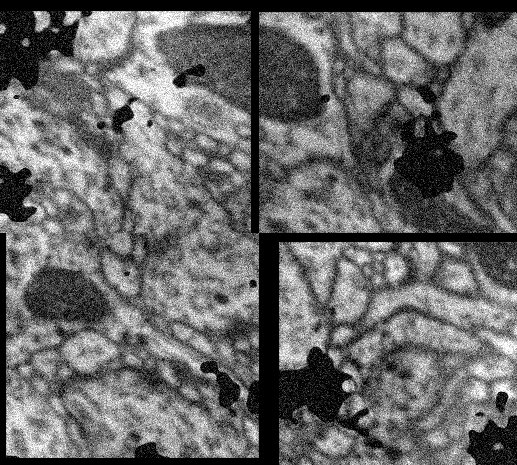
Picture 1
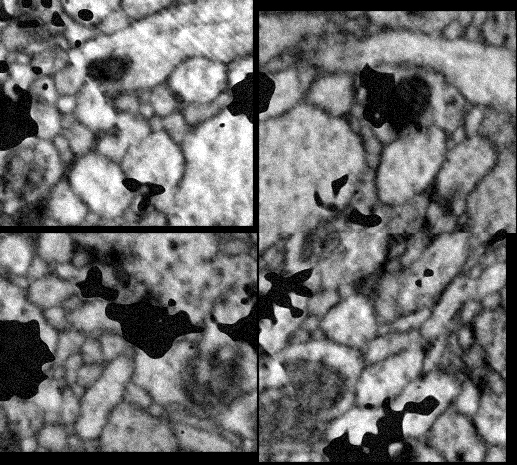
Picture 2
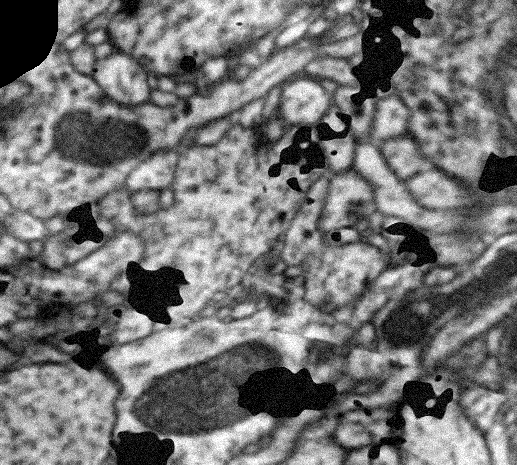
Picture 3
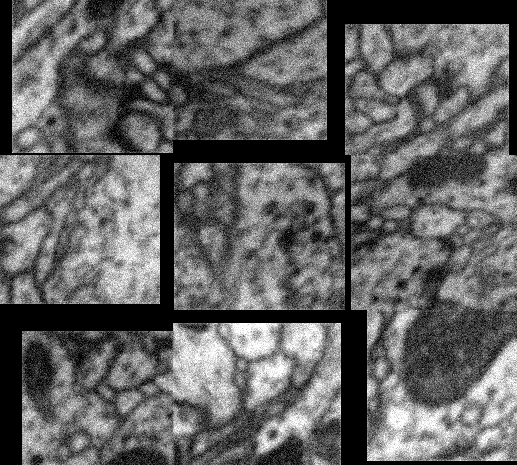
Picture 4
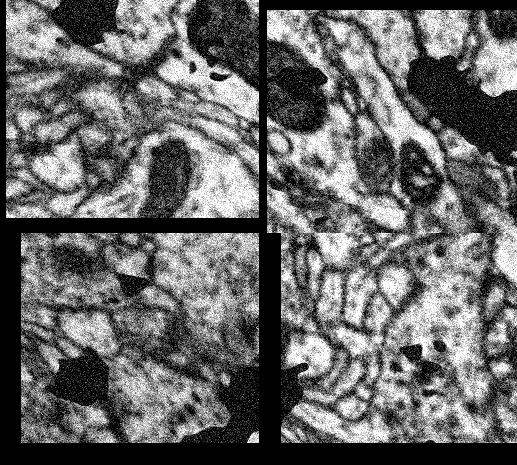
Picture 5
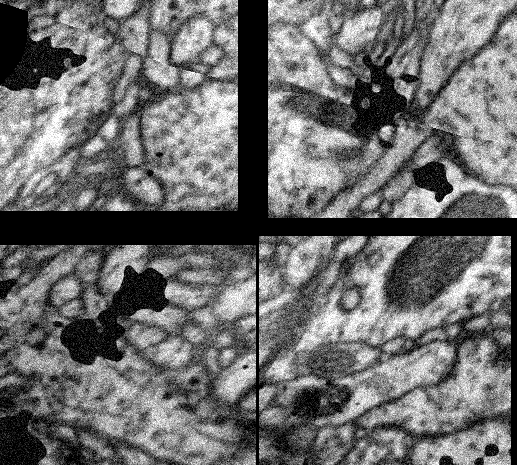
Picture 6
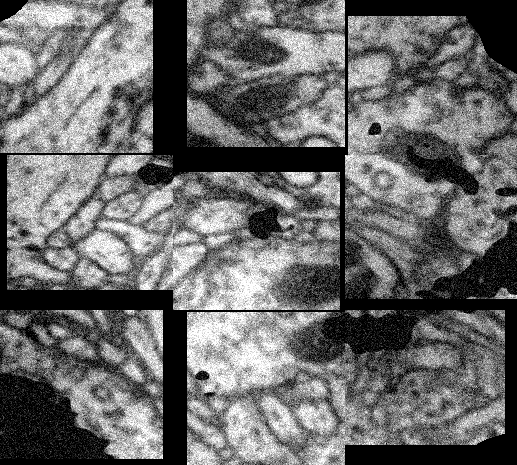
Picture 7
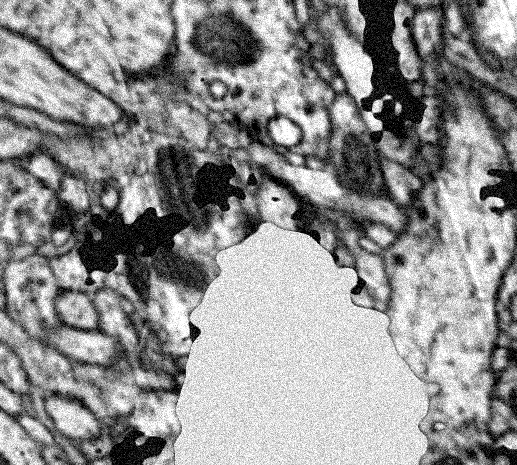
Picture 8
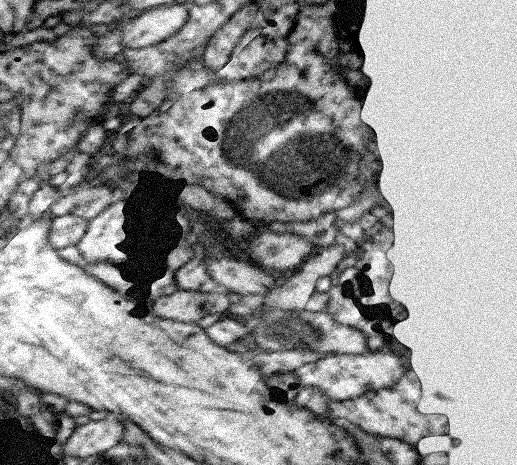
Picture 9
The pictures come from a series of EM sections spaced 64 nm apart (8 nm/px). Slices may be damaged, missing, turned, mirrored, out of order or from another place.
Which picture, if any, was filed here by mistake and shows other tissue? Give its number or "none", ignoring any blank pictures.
2

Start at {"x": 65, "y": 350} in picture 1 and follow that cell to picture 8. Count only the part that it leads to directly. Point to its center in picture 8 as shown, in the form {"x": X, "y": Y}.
{"x": 73, "y": 419}

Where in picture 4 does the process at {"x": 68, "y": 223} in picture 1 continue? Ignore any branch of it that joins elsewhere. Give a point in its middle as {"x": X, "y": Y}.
{"x": 130, "y": 368}

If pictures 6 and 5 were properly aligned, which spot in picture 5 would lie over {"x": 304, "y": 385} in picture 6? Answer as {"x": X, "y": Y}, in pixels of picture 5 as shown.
{"x": 404, "y": 187}

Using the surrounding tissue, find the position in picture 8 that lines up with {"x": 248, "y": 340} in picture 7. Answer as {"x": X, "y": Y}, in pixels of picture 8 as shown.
{"x": 181, "y": 289}

